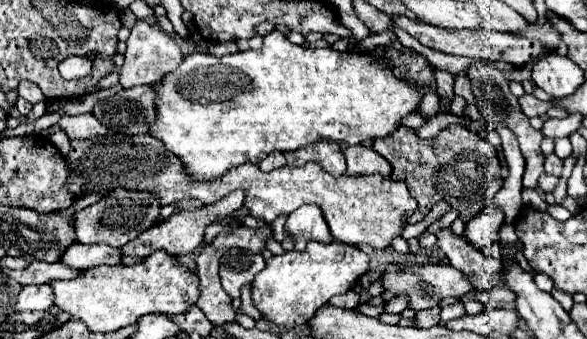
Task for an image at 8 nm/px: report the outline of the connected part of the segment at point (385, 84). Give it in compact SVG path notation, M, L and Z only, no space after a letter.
M278 30L270 32L268 36L264 36L264 44L260 50L246 50L246 52L236 52L236 54L230 54L230 56L214 56L210 52L192 52L188 56L184 56L182 60L182 66L178 66L178 70L174 70L172 74L166 74L166 78L162 78L162 82L156 82L152 84L154 92L156 92L156 120L152 122L152 126L148 126L148 134L162 140L162 144L166 146L166 150L170 150L170 154L178 156L182 160L182 164L186 166L186 174L194 180L200 180L200 182L208 182L208 180L214 180L218 176L222 176L226 170L234 168L234 166L240 166L244 162L252 162L252 164L258 164L262 162L268 154L272 152L288 152L288 150L300 150L308 144L314 144L318 140L328 140L328 142L334 142L334 144L362 144L364 140L376 140L380 136L386 136L386 134L392 134L400 120L414 112L418 108L418 102L424 94L422 88L414 88L410 84L406 84L404 80L398 80L394 78L394 74L390 74L386 62L382 60L374 60L374 58L368 58L366 54L350 54L350 52L336 52L332 48L314 48L314 50L306 50L302 46L296 46L292 42L286 40L286 36Z

